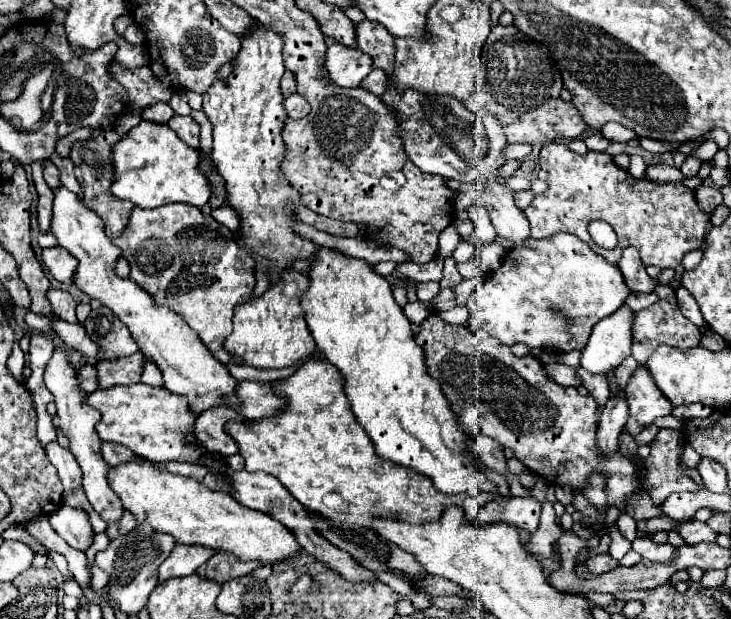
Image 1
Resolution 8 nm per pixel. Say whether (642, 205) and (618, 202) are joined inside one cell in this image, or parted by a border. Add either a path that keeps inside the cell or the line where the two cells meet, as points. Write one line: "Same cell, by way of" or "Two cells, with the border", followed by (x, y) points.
Same cell, by way of (630, 198)

